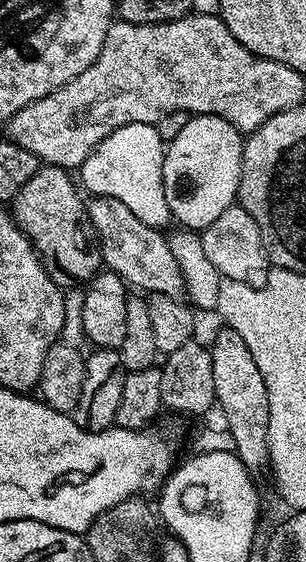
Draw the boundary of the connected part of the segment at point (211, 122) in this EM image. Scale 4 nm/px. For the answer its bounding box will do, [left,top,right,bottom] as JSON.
[164,115,245,230]

